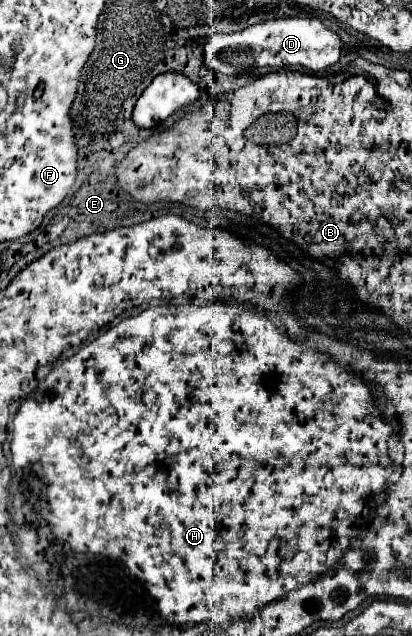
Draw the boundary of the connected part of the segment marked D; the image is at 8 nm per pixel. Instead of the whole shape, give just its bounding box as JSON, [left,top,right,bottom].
[205,17,341,75]

